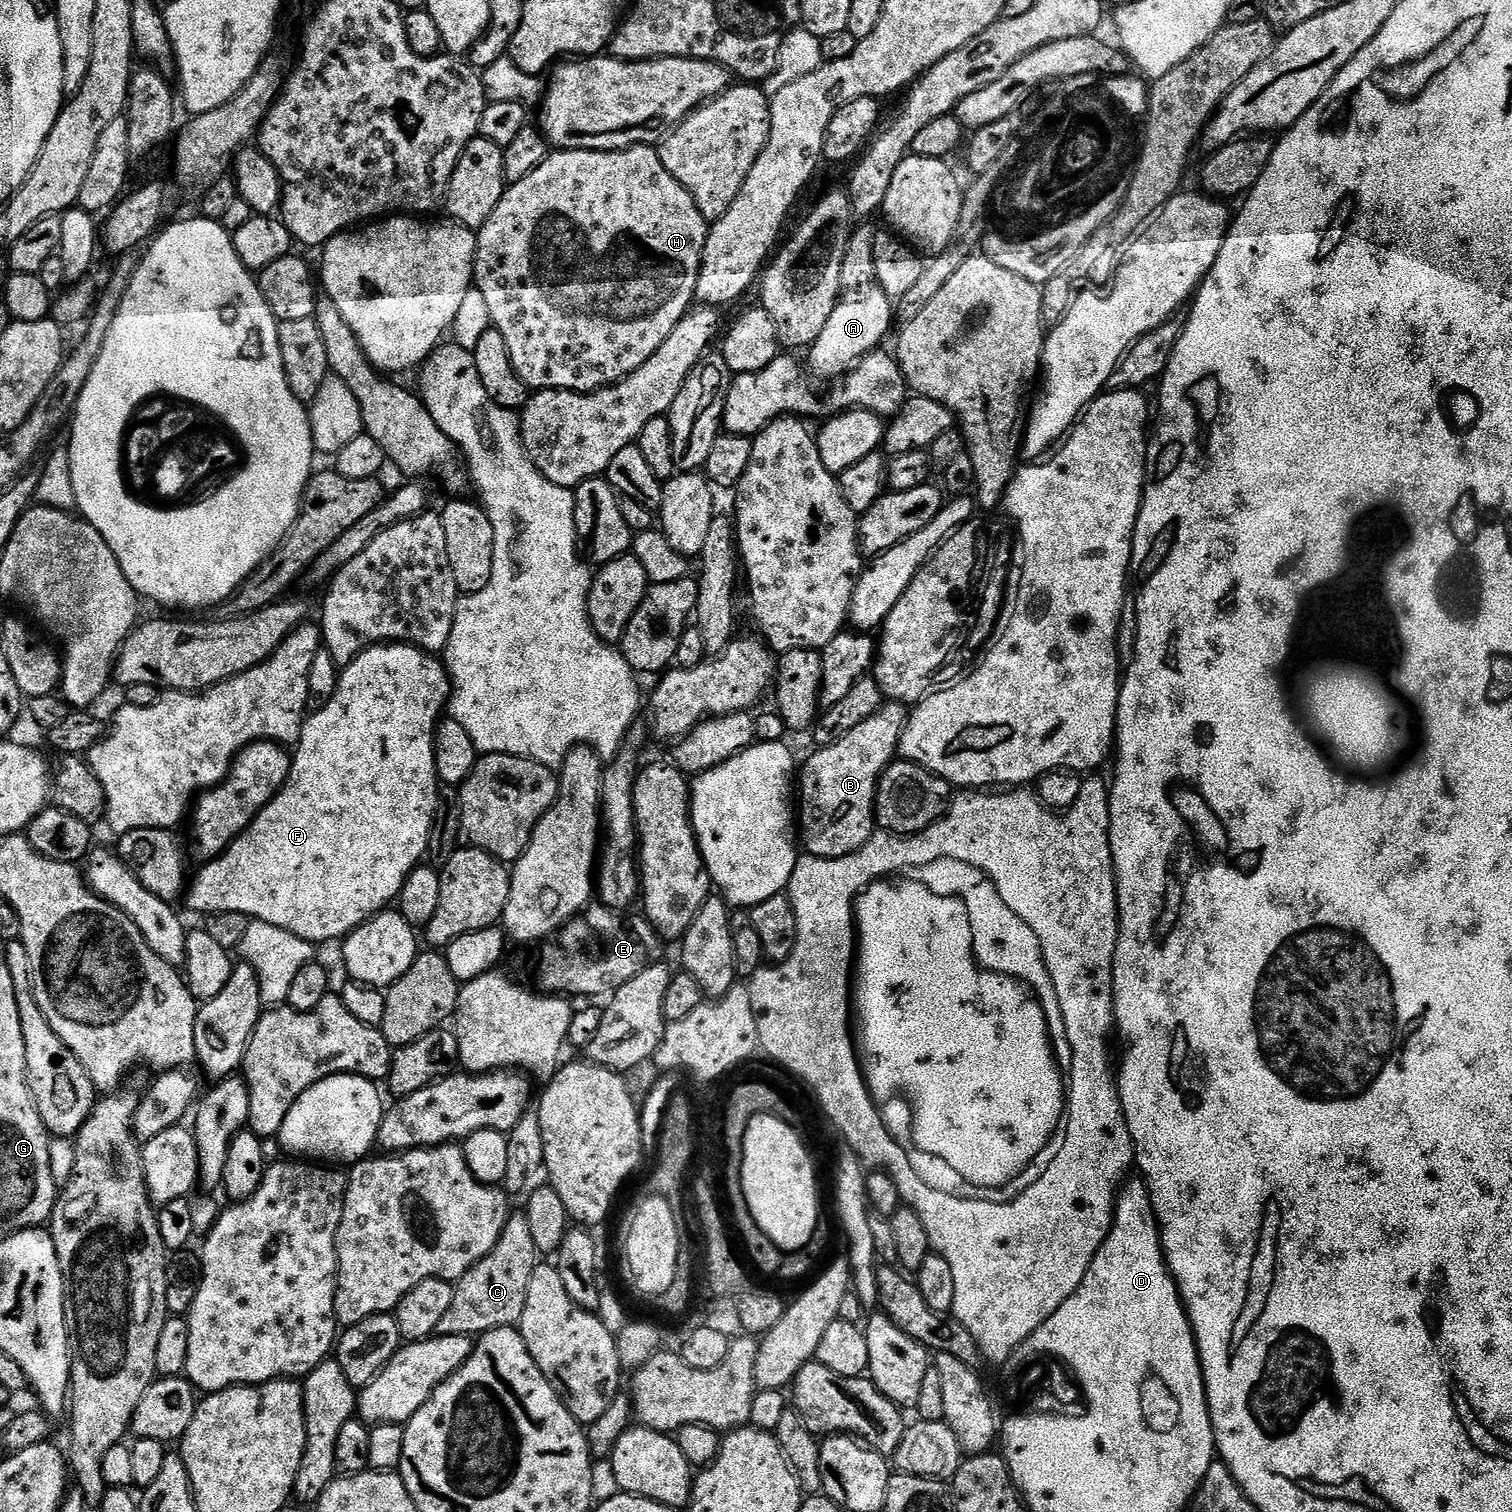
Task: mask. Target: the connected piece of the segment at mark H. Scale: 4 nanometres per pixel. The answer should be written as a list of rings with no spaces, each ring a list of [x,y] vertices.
[[[639,144],[633,148],[623,148],[613,152],[602,150],[552,150],[522,182],[508,184],[502,194],[502,202],[494,206],[494,214],[486,218],[486,222],[476,232],[476,263],[474,265],[474,287],[486,298],[486,307],[490,310],[492,327],[502,334],[502,342],[506,342],[506,350],[510,354],[510,362],[532,390],[570,390],[571,392],[595,392],[608,384],[617,384],[626,378],[682,322],[696,300],[696,287],[702,254],[708,237],[709,221],[698,210],[694,198],[679,184],[662,166],[662,158],[655,147]]]

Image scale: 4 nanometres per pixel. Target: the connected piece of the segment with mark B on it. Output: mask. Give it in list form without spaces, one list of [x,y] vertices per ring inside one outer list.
[[[895,702],[885,703],[879,712],[870,714],[870,718],[866,718],[866,722],[861,722],[860,725],[854,726],[854,730],[850,730],[850,734],[842,734],[842,738],[838,738],[838,742],[834,742],[825,748],[817,747],[815,749],[816,753],[805,762],[804,769],[802,769],[801,772],[799,769],[798,784],[800,780],[800,812],[798,808],[798,840],[802,845],[803,851],[807,853],[807,855],[826,858],[827,860],[849,856],[858,851],[858,849],[860,849],[874,834],[874,821],[876,819],[876,787],[878,786],[882,773],[888,769],[888,765],[891,764],[893,760],[897,759],[898,749],[900,747],[900,736],[904,732],[904,726],[908,722],[909,715],[909,709],[905,707],[905,705],[897,704]]]

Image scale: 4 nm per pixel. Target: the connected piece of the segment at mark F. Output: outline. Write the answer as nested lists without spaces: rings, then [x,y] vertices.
[[[385,642],[367,648],[354,662],[342,669],[340,681],[334,694],[323,706],[305,719],[300,738],[291,753],[292,765],[290,774],[282,786],[282,790],[252,819],[252,824],[215,860],[207,861],[196,877],[191,877],[186,888],[186,901],[192,912],[237,912],[246,914],[252,920],[270,922],[270,926],[278,926],[282,930],[290,930],[303,940],[309,940],[313,946],[320,946],[327,940],[343,941],[355,928],[362,926],[371,916],[385,911],[388,904],[399,897],[406,878],[425,859],[430,838],[430,826],[436,809],[436,759],[434,758],[434,738],[436,726],[445,715],[448,697],[452,694],[452,681],[448,678],[448,670],[444,667],[439,655],[423,652],[412,644]]]

